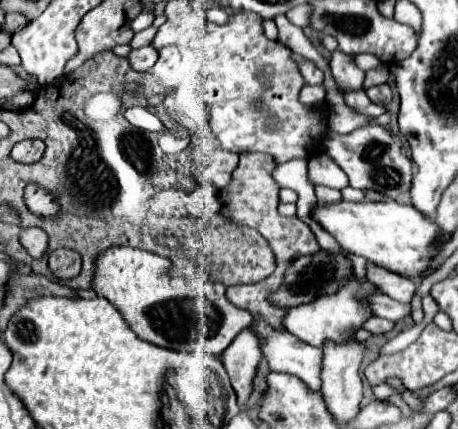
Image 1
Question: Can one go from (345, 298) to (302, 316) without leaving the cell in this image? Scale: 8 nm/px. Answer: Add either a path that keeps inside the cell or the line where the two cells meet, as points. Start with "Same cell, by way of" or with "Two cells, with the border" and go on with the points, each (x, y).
Same cell, by way of (327, 315)

